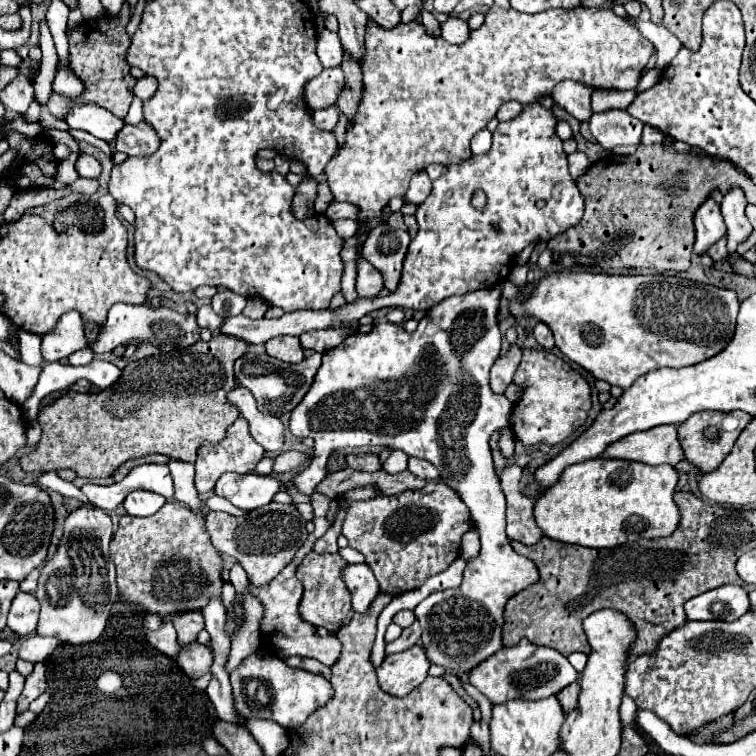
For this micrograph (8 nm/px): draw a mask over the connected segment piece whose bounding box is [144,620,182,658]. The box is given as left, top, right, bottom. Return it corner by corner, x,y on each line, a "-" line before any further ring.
170,620
164,622
160,630
154,630
154,632
144,630
144,634
148,638
148,644
154,646
158,652
166,654
168,658
176,658
182,650
182,646
178,644
178,638
176,638
176,630
174,630

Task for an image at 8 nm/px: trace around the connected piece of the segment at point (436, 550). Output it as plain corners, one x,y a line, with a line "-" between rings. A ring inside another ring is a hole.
428,482
428,484
426,484
424,488
420,488
420,490
406,490
406,494
376,496
376,498
370,498
370,500
352,502
352,504
348,506
346,518
344,518
344,522
342,522
342,534
348,538
348,546
350,546
350,548
354,548
354,550
358,550
358,552
364,554
368,566
372,568
374,576
376,576
378,582
380,582
380,590
384,590
384,592
390,594
390,596
396,596
396,594
402,594
402,592
408,592
408,590
416,590
416,588
420,588
420,586
424,584
426,578
430,578
430,576
434,576
434,574
438,574
438,572
444,572
444,570
460,556
460,538
462,538
464,532
470,530
470,526
472,526
470,510
468,510
468,506
464,506
464,502
460,500
460,496
458,496
450,486
446,486
444,482

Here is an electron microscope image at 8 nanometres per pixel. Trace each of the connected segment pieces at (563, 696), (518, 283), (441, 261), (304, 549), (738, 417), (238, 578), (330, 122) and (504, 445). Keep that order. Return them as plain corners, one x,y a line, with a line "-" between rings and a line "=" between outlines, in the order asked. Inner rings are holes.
572,682
570,686
566,686
564,690
560,690
560,692
556,694
556,698
558,698
564,714
570,714
570,712
576,708
576,704
578,704
578,694
580,694
580,684
578,684
578,682
=
514,266
508,280
510,280
516,288
522,288
522,286
526,284
526,274
528,274
528,266
=
526,104
520,116
498,124
492,134
492,148
486,154
472,156
462,164
452,164
434,180
430,196
418,206
424,222
420,222
418,234
408,246
402,278
394,292
376,298
356,298
356,302
336,310
296,310
278,320
252,320
238,314
226,318
220,332
244,338
248,344
264,344
280,334
300,336
310,330
356,322
372,310
386,306
428,310
452,294
466,294
504,282
512,258
528,244
546,242
582,220
584,200
568,172
562,140
554,130
556,122
552,110
542,104
-
476,188
486,194
486,206
482,210
474,208
470,202
-
538,200
546,204
538,208
=
314,518
314,532
308,534
306,542
300,546
300,550
296,552
294,560
268,584
268,586
252,586
248,584
248,592
252,596
256,596
262,606
264,606
264,614
260,620
260,634
262,634
262,644
268,642
272,654
278,654
280,658
288,658
288,656
308,656
308,658
316,658
326,666
332,666
336,662
336,658
340,656
340,642
336,640
336,636
328,634
328,636
318,636
316,634
316,626
302,622
300,612
298,612
298,604
302,598
302,582
296,578
296,568
302,562
302,558
312,550
314,542
330,528
326,518
=
734,410
730,414
720,414
720,412
696,412
696,414
692,414
686,422
682,422
678,426
678,440
680,440
682,450
684,450
684,460
694,464
700,470
700,474
714,472
722,464
722,460
728,456
736,438
740,436
740,432
746,428
746,424
750,420
752,420
752,416
744,414
742,410
=
236,562
236,564
232,566
232,570
230,570
230,582
234,584
234,588
236,588
236,592
238,592
238,594
246,592
248,578
246,578
246,572
244,572
244,568
242,568
238,562
=
330,106
330,108
324,108
324,110
316,110
312,112
312,122
320,128
320,130
334,130
336,122
338,122
338,108
336,106
=
504,428
500,430
500,440
498,440
498,446
500,446
500,452
504,458
510,458
514,454
514,436
512,436
512,430
510,428

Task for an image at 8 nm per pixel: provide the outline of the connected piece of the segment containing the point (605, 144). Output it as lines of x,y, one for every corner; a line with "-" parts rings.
606,110
592,114
588,124
592,136
606,152
610,152
620,142
626,142
626,146
638,146
642,140
644,124
638,118
632,118
626,110

